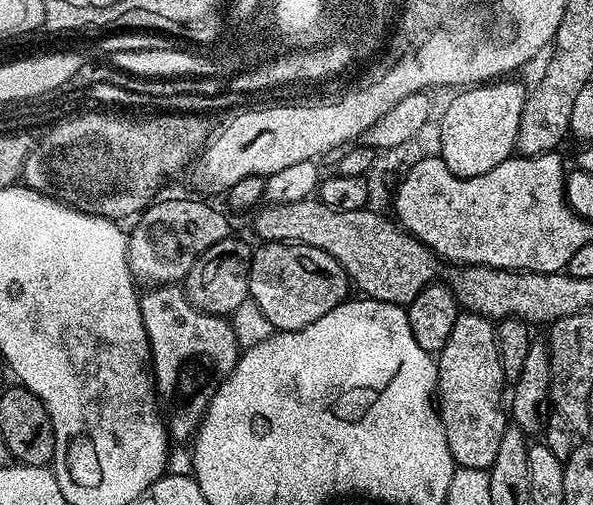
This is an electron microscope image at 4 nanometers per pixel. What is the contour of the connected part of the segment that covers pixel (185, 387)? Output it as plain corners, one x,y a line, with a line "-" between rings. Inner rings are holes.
160,284
146,289
139,297
141,322
145,322
145,334
151,351
151,366
158,403
165,413
165,423
172,441
190,441
199,430
199,424
207,412
209,402
220,379
228,376
239,361
241,349
231,329
230,319
205,313
191,304
182,287

